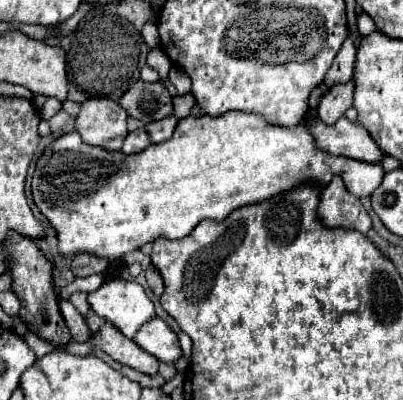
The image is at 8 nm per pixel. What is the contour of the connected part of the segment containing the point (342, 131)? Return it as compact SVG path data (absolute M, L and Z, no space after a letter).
M308 109L304 127L314 135L316 145L330 155L346 155L350 159L360 159L368 163L380 163L384 153L372 141L362 125L340 117L334 125L322 125L314 109Z

